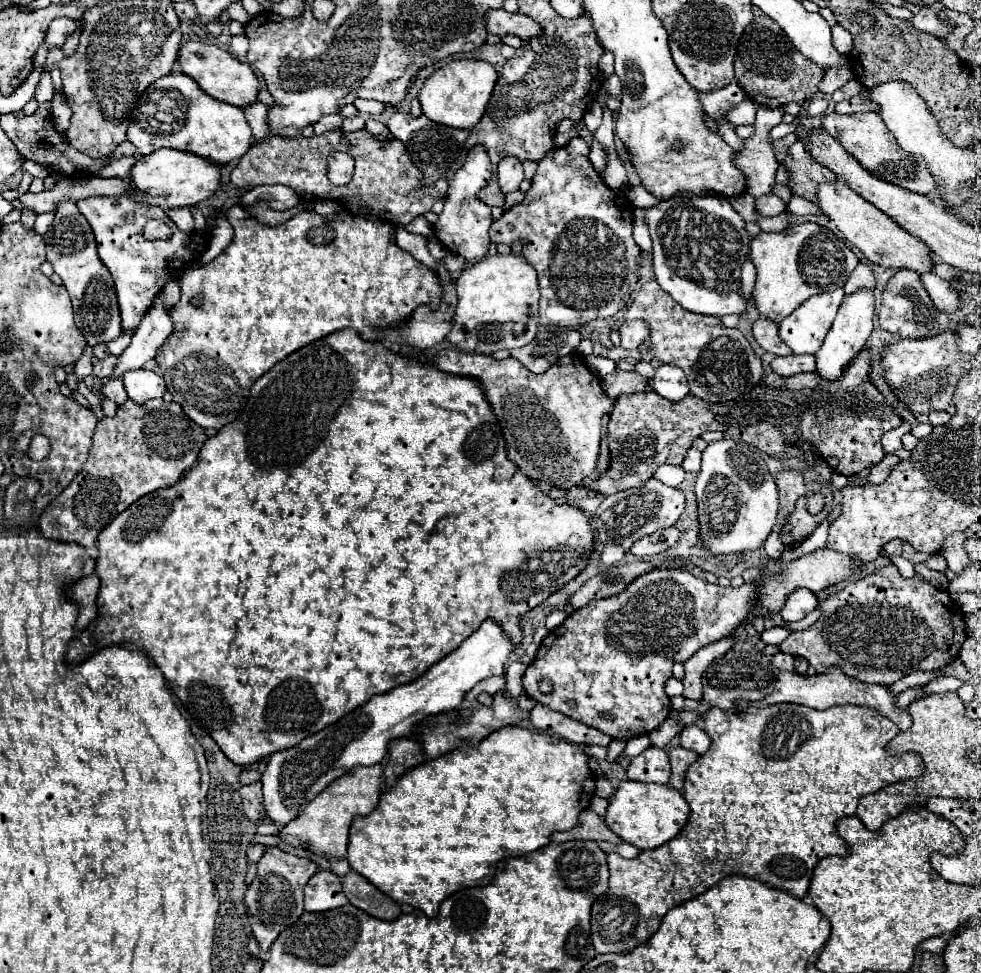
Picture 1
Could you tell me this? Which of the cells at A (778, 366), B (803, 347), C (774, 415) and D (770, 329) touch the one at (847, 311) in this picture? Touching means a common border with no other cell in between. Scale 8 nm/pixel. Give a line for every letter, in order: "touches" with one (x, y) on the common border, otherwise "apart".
A: touches (815, 362)
B: touches (831, 325)
C: touches (843, 370)
D: apart

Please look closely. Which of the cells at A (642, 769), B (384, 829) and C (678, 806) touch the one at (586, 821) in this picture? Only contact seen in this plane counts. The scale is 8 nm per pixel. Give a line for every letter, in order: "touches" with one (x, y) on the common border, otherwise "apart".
A: apart
B: touches (568, 829)
C: touches (611, 829)

